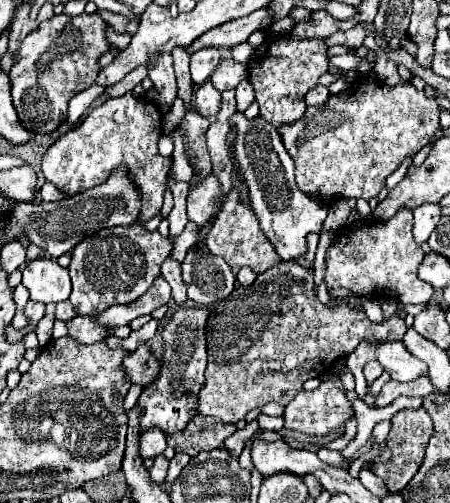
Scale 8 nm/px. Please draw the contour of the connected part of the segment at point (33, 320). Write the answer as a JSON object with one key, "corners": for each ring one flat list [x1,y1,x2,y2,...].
{"corners":[[28,302,24,306,24,310,22,310,26,314,26,318,28,318,28,326,36,326,42,320,44,310,46,310,44,304,40,304,40,302]]}

